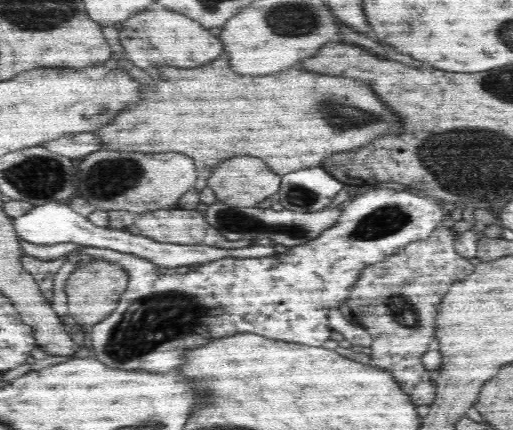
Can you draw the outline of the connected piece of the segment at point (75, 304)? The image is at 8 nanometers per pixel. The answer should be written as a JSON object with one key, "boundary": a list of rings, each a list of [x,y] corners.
{"boundary":[[[99,259],[80,260],[64,287],[67,294],[68,314],[77,325],[90,330],[109,314],[115,312],[115,306],[128,285],[127,276],[128,274],[120,266],[112,262]]]}

